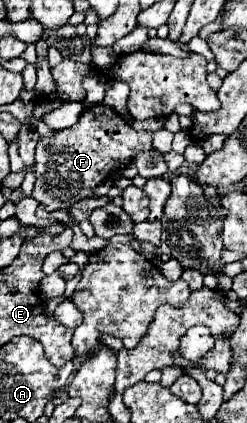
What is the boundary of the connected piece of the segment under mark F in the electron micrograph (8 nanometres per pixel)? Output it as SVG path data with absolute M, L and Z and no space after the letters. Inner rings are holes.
M106 105L88 107L70 129L52 131L50 137L42 137L36 145L34 175L36 187L32 197L48 211L68 209L72 203L94 197L96 187L132 163L132 159L152 149L152 137L148 131L132 129L114 109Z

